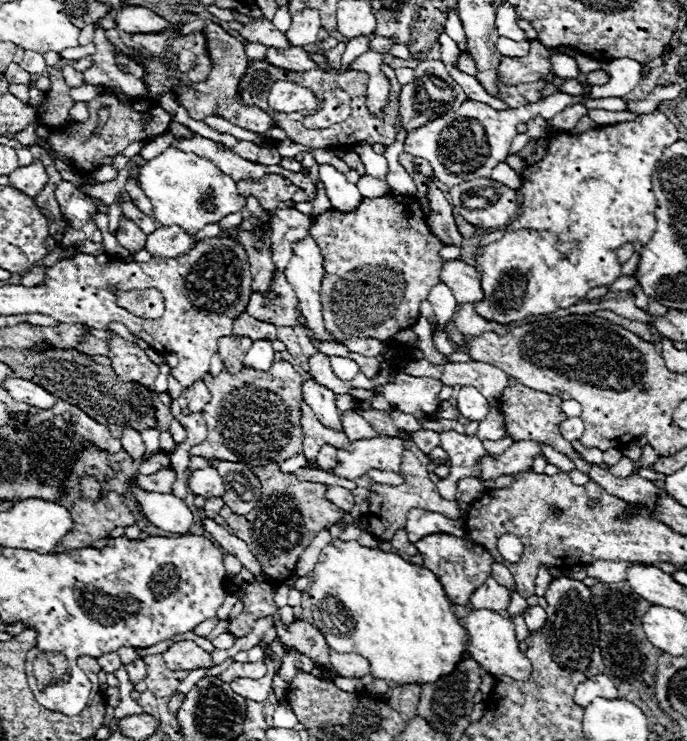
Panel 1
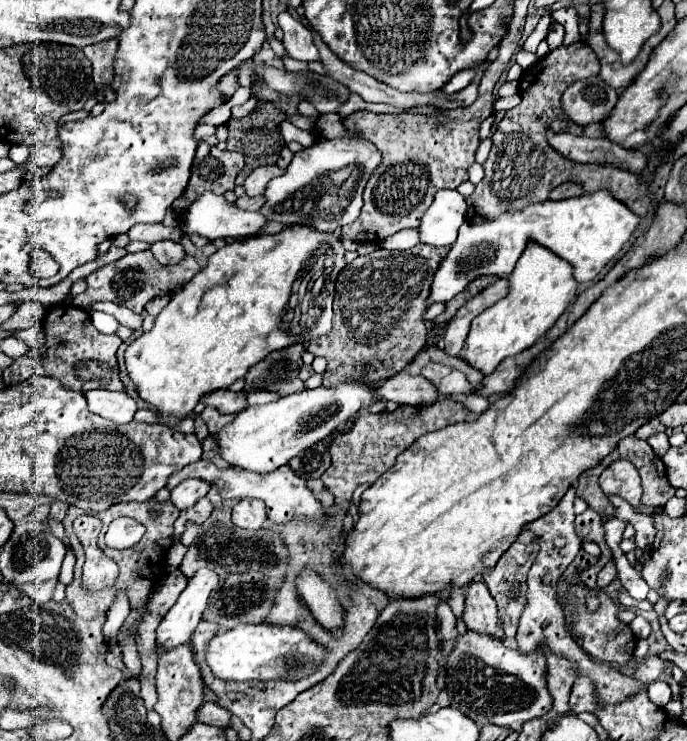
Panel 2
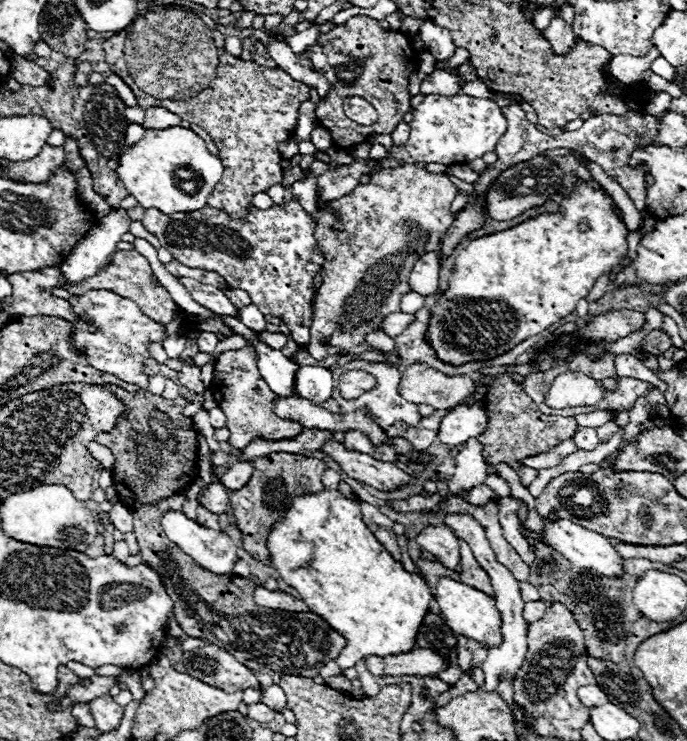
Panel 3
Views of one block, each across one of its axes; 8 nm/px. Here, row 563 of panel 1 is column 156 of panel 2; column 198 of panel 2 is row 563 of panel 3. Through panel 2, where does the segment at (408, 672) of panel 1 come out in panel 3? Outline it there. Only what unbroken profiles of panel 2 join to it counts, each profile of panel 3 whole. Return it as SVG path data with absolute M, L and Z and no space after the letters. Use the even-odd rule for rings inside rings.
M326 469L322 482L324 490L316 494L296 496L292 506L274 522L268 534L268 550L278 576L292 586L308 608L328 620L328 624L346 636L348 644L338 654L336 664L346 670L352 668L364 656L388 656L390 652L410 652L414 648L414 636L418 624L428 612L428 604L434 598L426 582L410 574L396 562L390 552L376 540L370 528L362 520L362 512L356 500L348 500L338 492L340 476L332 469Z

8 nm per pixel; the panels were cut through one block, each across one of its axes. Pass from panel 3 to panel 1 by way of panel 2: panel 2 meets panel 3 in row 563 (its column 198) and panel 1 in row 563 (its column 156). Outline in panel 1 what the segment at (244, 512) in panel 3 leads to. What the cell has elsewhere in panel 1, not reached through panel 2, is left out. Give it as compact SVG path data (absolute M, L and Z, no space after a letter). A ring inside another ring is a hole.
M274 462L252 470L262 482L262 496L256 506L258 510L248 512L246 516L232 514L226 518L228 530L240 540L246 540L248 548L254 552L270 580L288 580L300 554L310 546L318 530L326 526L330 528L342 514L334 504L330 504L330 500L326 500L326 484L300 482L294 472L286 474Z

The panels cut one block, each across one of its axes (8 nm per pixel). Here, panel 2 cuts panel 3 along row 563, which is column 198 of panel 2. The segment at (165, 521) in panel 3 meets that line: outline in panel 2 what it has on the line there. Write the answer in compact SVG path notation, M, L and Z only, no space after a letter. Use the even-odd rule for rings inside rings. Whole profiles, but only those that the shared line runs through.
M210 190L200 194L182 214L180 220L180 230L184 234L198 234L204 236L208 240L216 240L216 238L244 238L244 236L254 236L260 232L260 228L266 224L266 218L262 218L258 212L246 212L236 208L234 204L230 204L224 196L212 194Z

